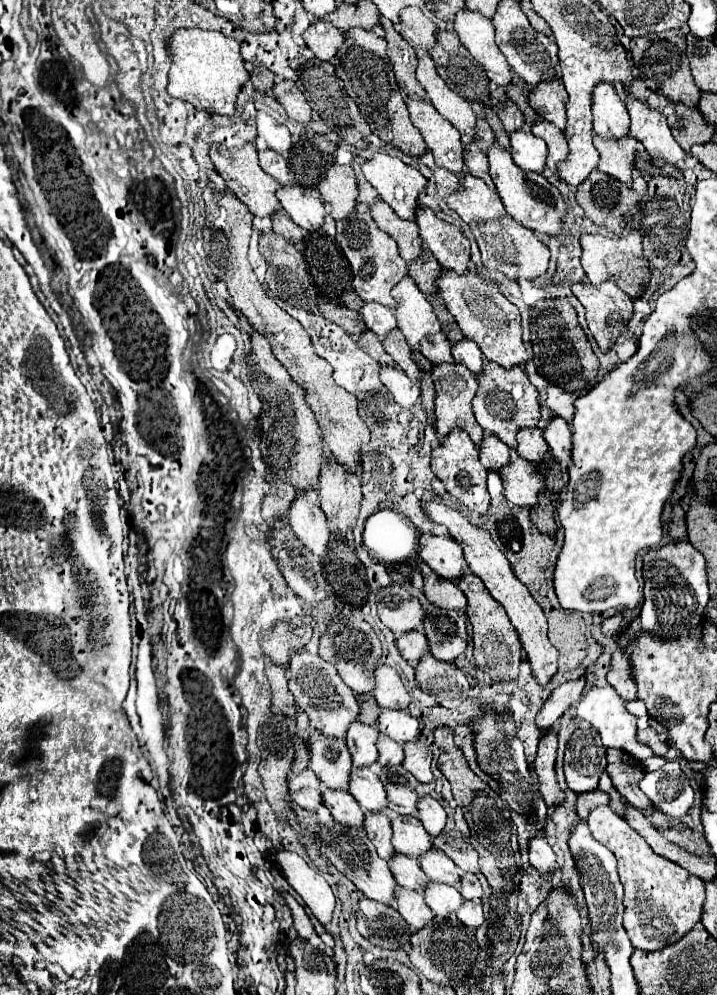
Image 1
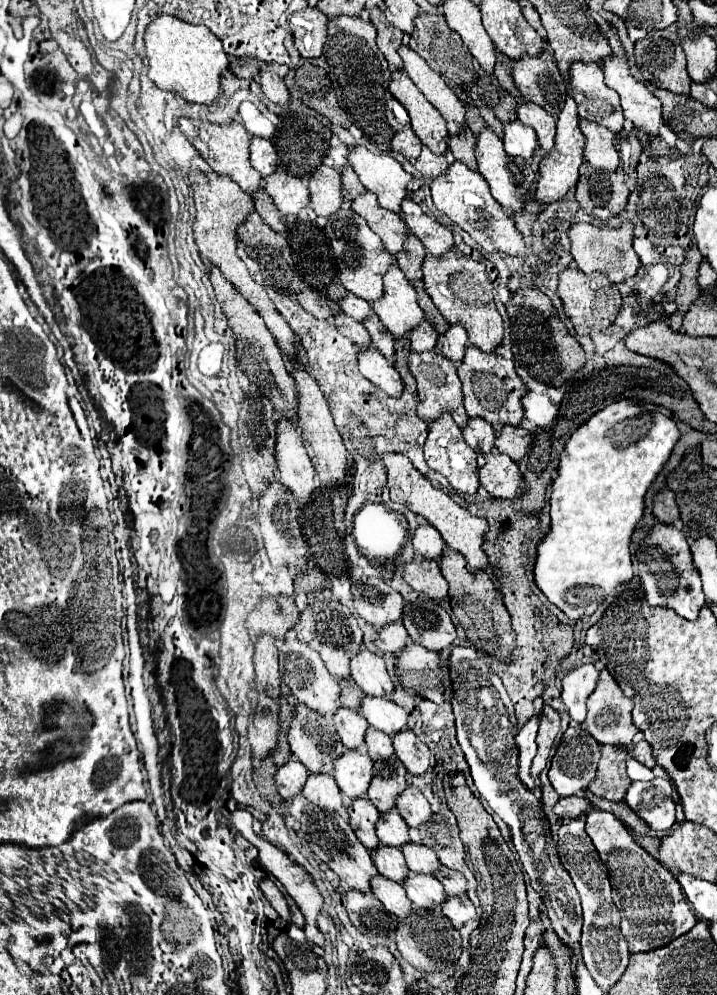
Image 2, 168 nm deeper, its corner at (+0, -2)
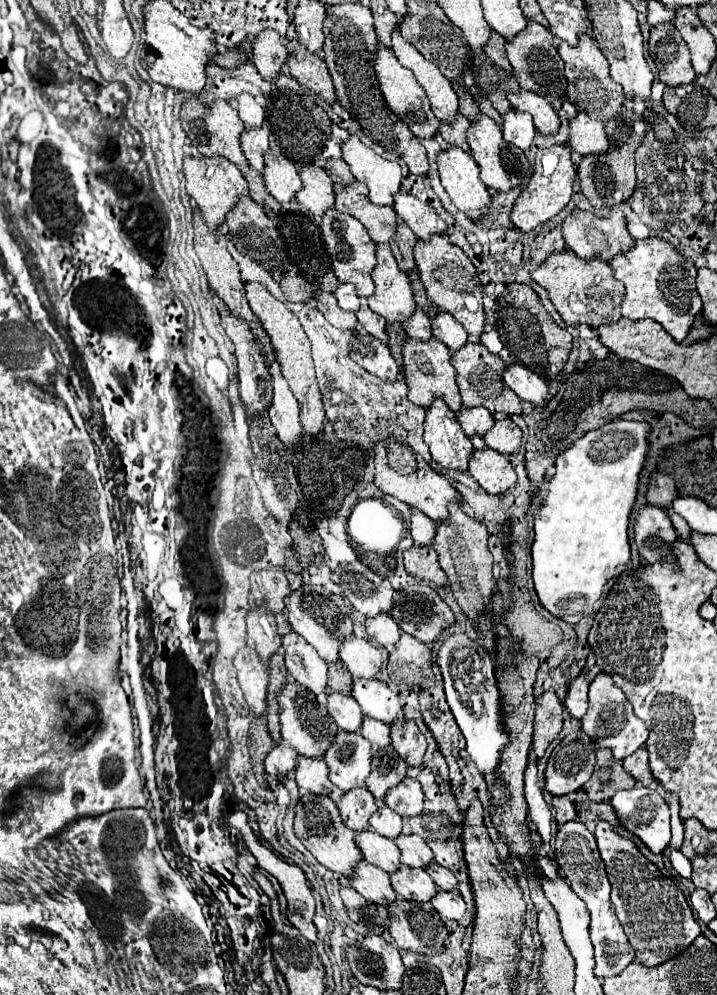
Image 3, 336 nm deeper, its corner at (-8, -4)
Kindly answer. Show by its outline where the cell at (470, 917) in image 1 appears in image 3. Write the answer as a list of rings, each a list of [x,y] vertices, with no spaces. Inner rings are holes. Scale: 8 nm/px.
[[[459,890],[437,892],[437,896],[435,896],[435,900],[431,900],[431,904],[443,918],[449,918],[449,920],[461,920],[467,912],[467,904]]]

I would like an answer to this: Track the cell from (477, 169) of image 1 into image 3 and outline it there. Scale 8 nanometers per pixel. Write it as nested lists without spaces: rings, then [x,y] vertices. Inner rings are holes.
[[[459,114],[459,118],[457,118],[455,122],[451,122],[451,124],[443,122],[443,124],[441,124],[441,136],[443,136],[449,144],[459,146],[459,148],[463,148],[465,152],[469,152],[469,144],[467,144],[469,124],[471,124],[471,122],[469,122],[465,116]]]

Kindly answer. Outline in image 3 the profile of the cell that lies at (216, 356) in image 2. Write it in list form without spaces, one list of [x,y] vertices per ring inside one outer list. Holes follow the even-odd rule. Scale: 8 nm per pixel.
[[[219,356],[209,358],[207,364],[205,364],[205,370],[207,370],[207,376],[211,380],[215,380],[215,384],[219,384],[219,388],[227,380],[227,366],[225,366],[225,362]]]

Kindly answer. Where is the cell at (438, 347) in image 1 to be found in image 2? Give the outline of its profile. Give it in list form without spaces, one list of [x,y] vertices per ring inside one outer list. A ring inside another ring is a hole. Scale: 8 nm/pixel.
[[[421,322],[415,330],[411,330],[411,348],[417,352],[423,350],[435,350],[435,342],[437,342],[437,332],[433,330],[433,326],[429,322]]]

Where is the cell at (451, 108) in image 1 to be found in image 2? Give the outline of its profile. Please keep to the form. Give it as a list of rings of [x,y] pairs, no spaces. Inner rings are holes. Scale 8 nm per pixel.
[[[399,46],[399,56],[403,60],[405,72],[413,80],[413,84],[425,94],[425,98],[439,110],[439,114],[447,122],[449,134],[459,134],[465,126],[465,108],[455,96],[451,88],[443,82],[443,78],[429,68],[429,64],[409,46]]]

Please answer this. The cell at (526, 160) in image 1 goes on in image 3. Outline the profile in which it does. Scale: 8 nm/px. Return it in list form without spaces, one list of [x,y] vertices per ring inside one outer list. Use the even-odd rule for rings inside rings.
[[[511,110],[503,116],[503,138],[521,150],[529,150],[535,138],[535,124],[531,114]]]

